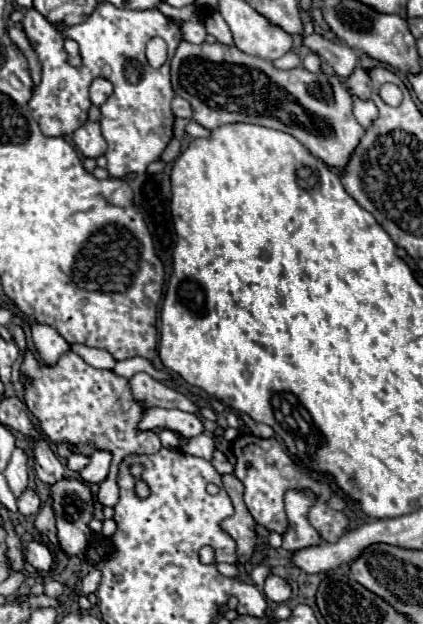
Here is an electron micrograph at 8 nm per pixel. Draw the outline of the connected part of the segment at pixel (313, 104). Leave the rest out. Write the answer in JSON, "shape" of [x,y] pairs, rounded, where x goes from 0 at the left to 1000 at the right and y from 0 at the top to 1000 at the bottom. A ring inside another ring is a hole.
{"shape":[[[428,64],[404,96],[404,131],[409,131],[414,151],[452,163],[456,189],[475,202],[508,208],[527,199],[584,196],[584,199],[650,205],[650,208],[697,218],[740,250],[759,253],[778,266],[797,266],[797,269],[816,266],[830,244],[839,240],[844,228],[858,218],[858,205],[844,199],[844,192],[830,183],[830,154],[797,122],[773,122],[764,115],[740,119],[721,112],[716,106],[693,109],[693,112],[655,112],[641,106],[641,99],[589,90],[556,74],[541,77],[518,67],[452,71],[452,67]]]}

